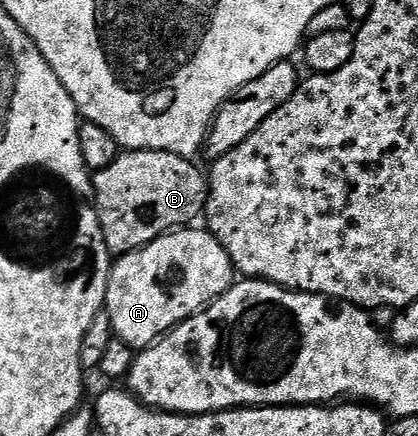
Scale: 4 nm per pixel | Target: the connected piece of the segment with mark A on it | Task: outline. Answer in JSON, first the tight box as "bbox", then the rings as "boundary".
{"bbox":[104,228,236,351],"boundary":[[[179,228],[169,234],[161,234],[146,246],[133,250],[130,254],[121,255],[110,267],[104,313],[110,317],[115,335],[124,339],[135,351],[145,350],[169,330],[173,330],[184,320],[193,318],[199,310],[205,310],[236,281],[236,271],[226,249],[209,230],[194,229],[198,228]]]}

